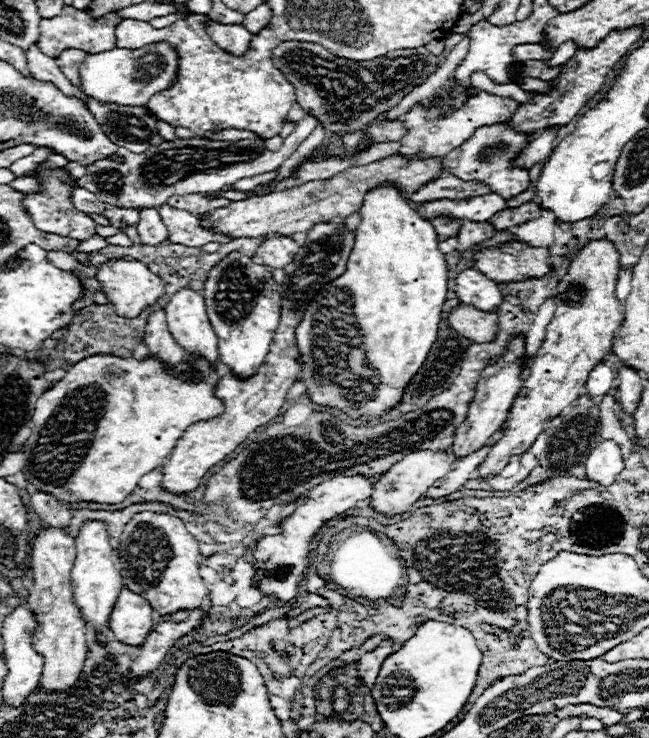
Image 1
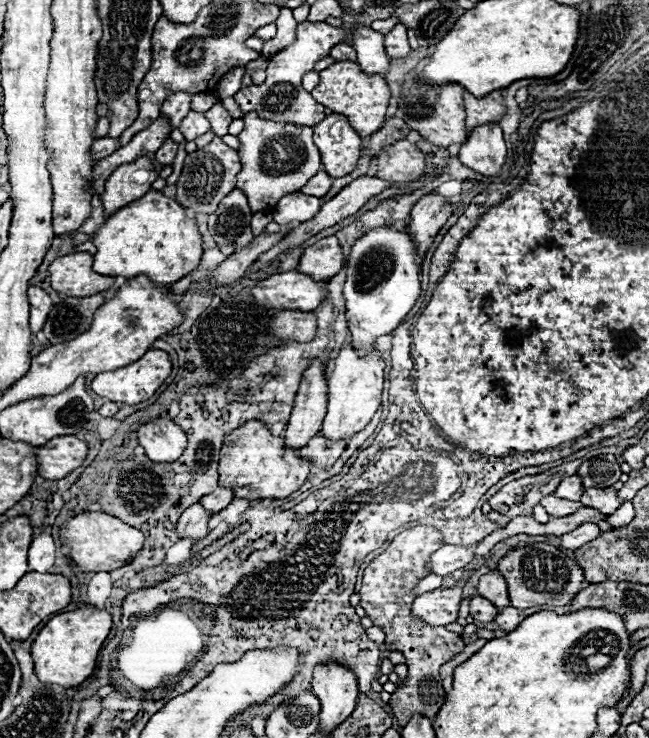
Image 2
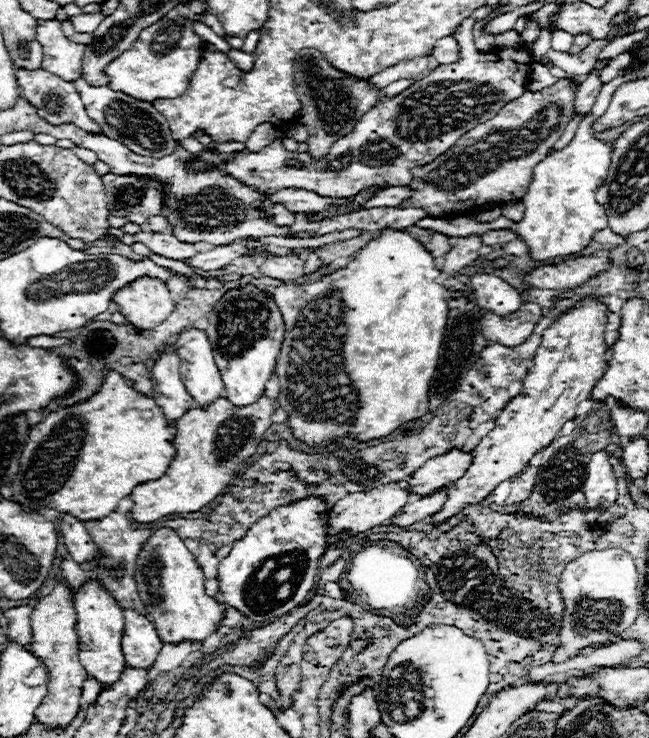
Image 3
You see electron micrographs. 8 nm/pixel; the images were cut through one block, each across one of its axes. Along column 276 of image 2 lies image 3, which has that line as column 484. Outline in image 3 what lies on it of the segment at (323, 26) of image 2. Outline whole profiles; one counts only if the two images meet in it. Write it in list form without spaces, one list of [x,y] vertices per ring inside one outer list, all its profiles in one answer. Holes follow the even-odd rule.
[[[466,18],[452,34],[460,46],[460,60],[452,64],[444,64],[434,68],[428,76],[416,80],[408,90],[394,96],[388,102],[380,102],[374,106],[358,124],[354,130],[342,138],[338,138],[326,160],[314,162],[308,152],[286,152],[282,146],[282,138],[276,138],[270,146],[266,146],[262,152],[236,152],[228,158],[228,164],[224,170],[232,174],[236,180],[244,182],[246,186],[254,190],[266,190],[274,192],[280,188],[302,188],[316,192],[320,196],[332,196],[332,198],[348,198],[358,194],[364,188],[370,188],[372,184],[410,184],[412,182],[412,168],[424,166],[432,160],[436,160],[442,152],[452,148],[462,134],[472,130],[474,126],[490,120],[496,116],[510,100],[516,100],[526,92],[526,78],[530,74],[532,56],[526,48],[496,48],[492,52],[478,52],[472,40],[472,26],[474,20]]]

